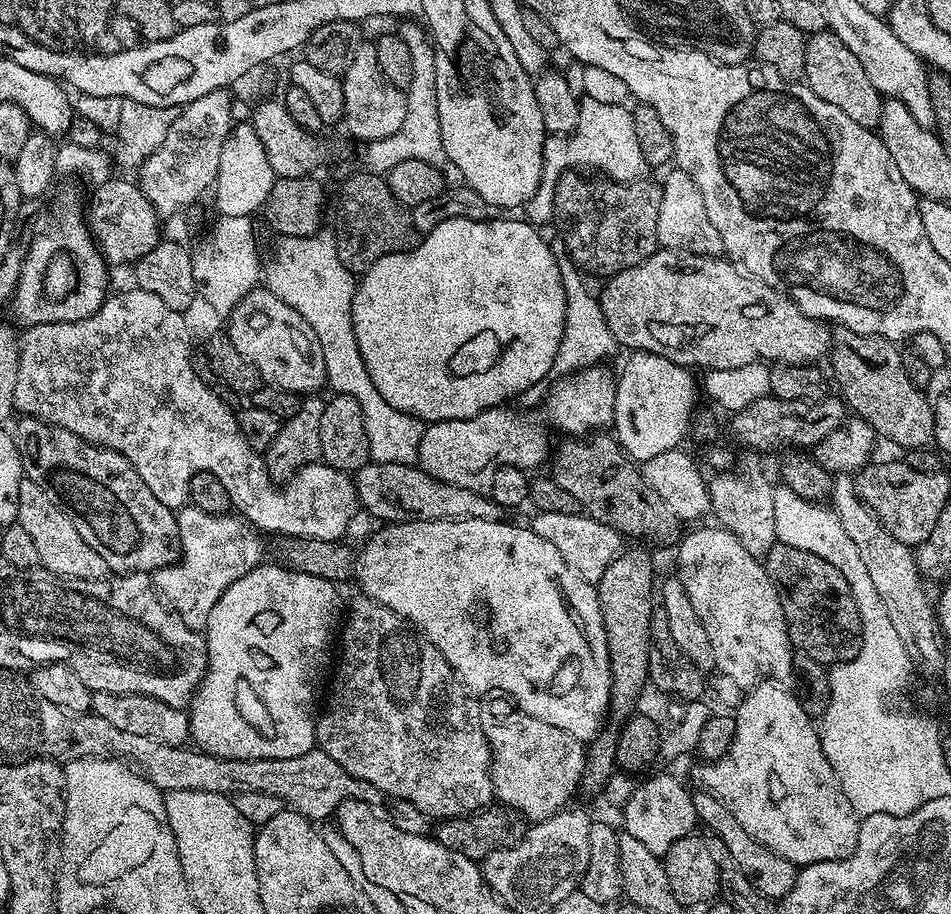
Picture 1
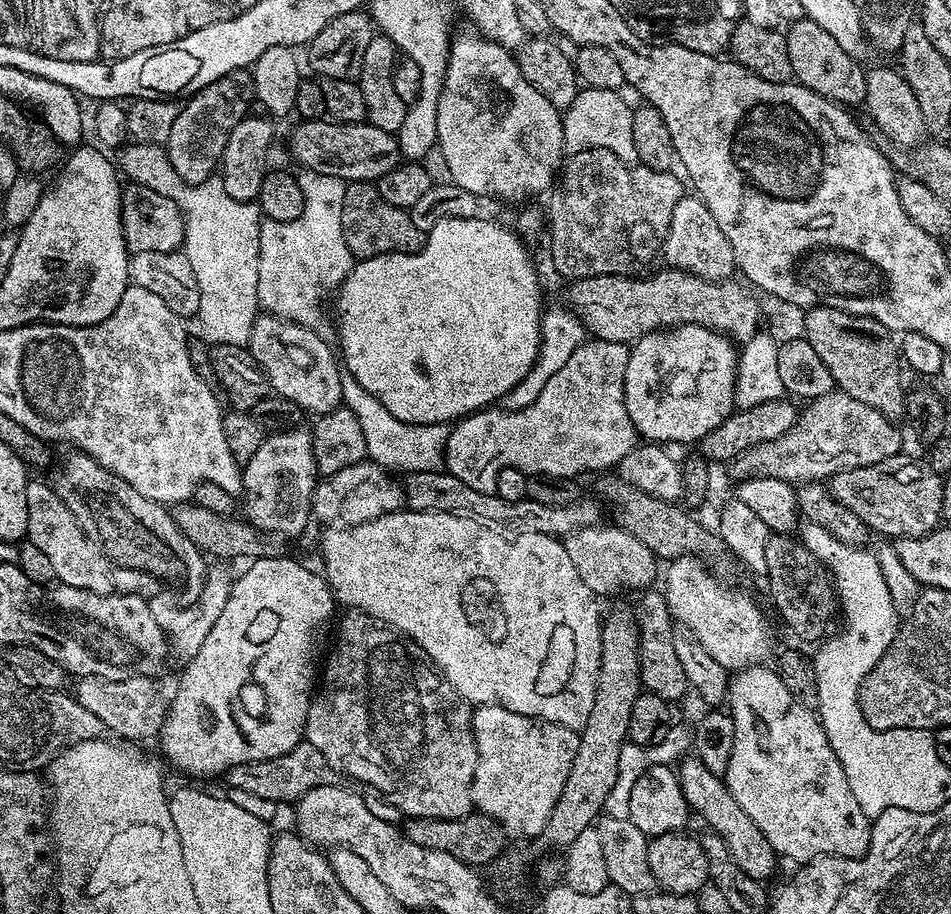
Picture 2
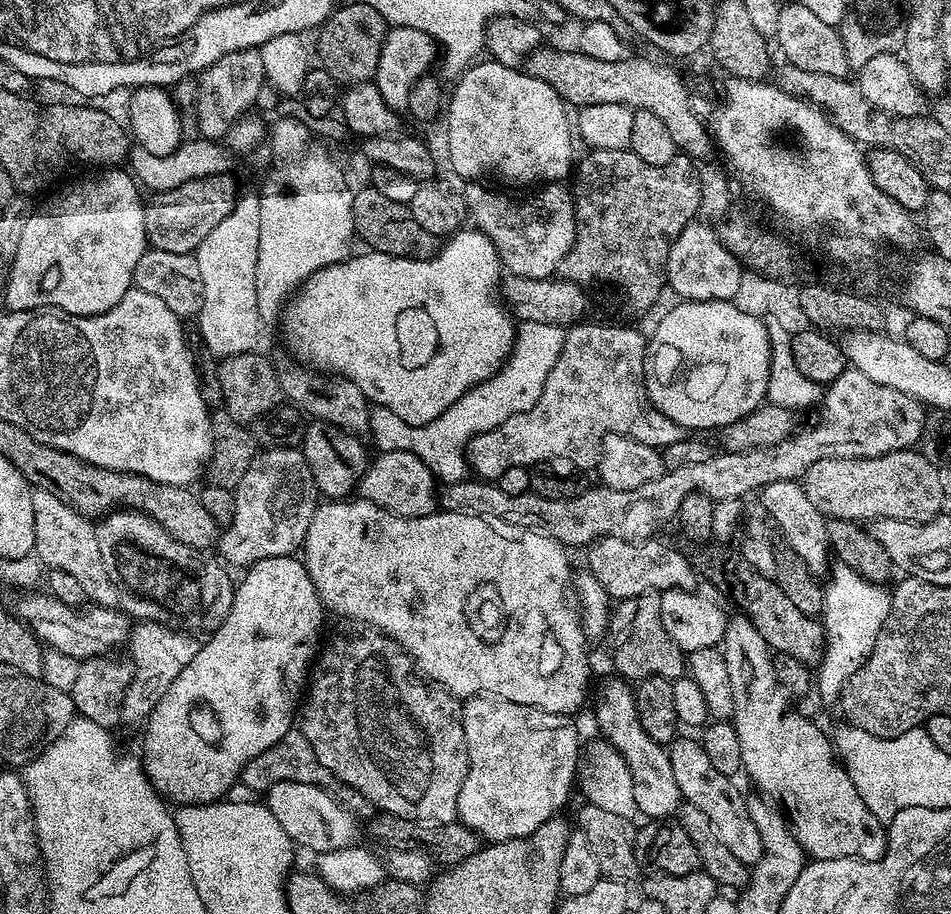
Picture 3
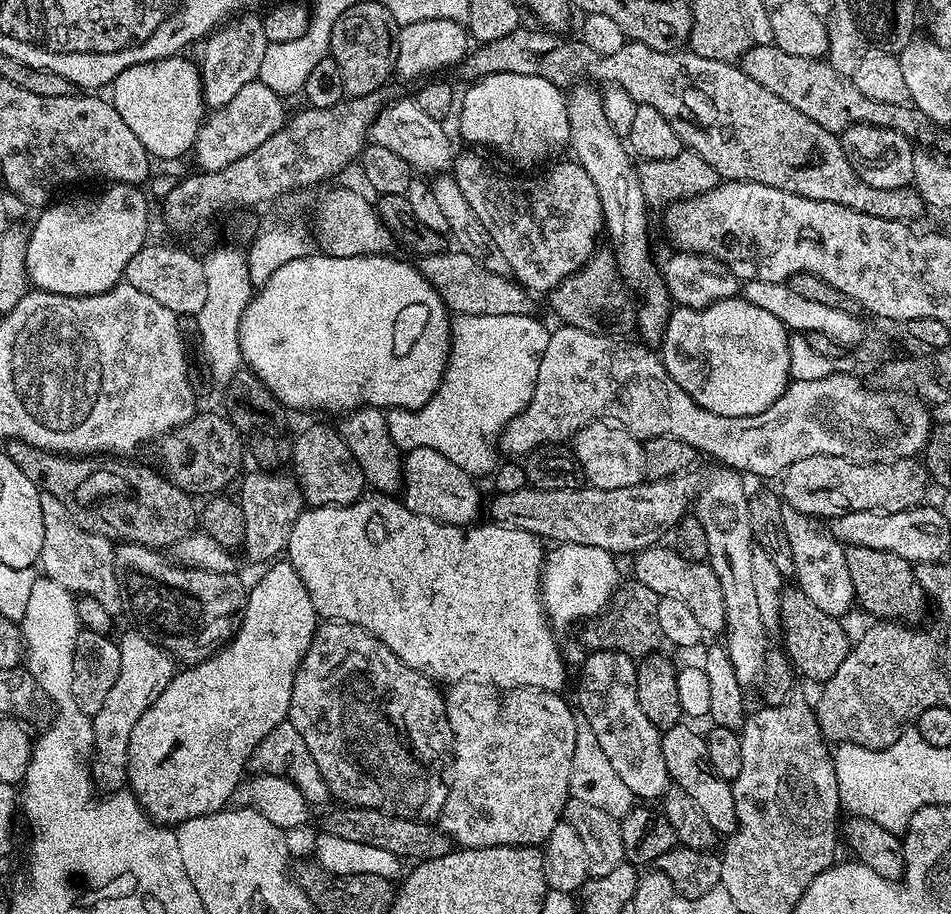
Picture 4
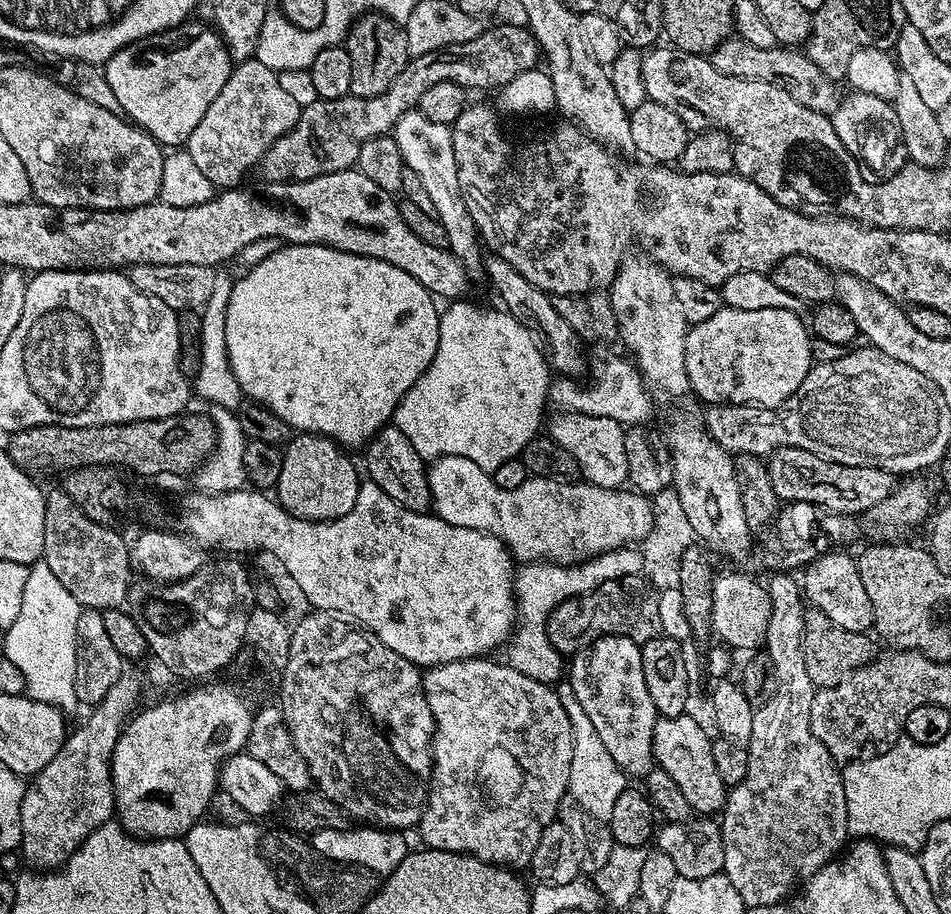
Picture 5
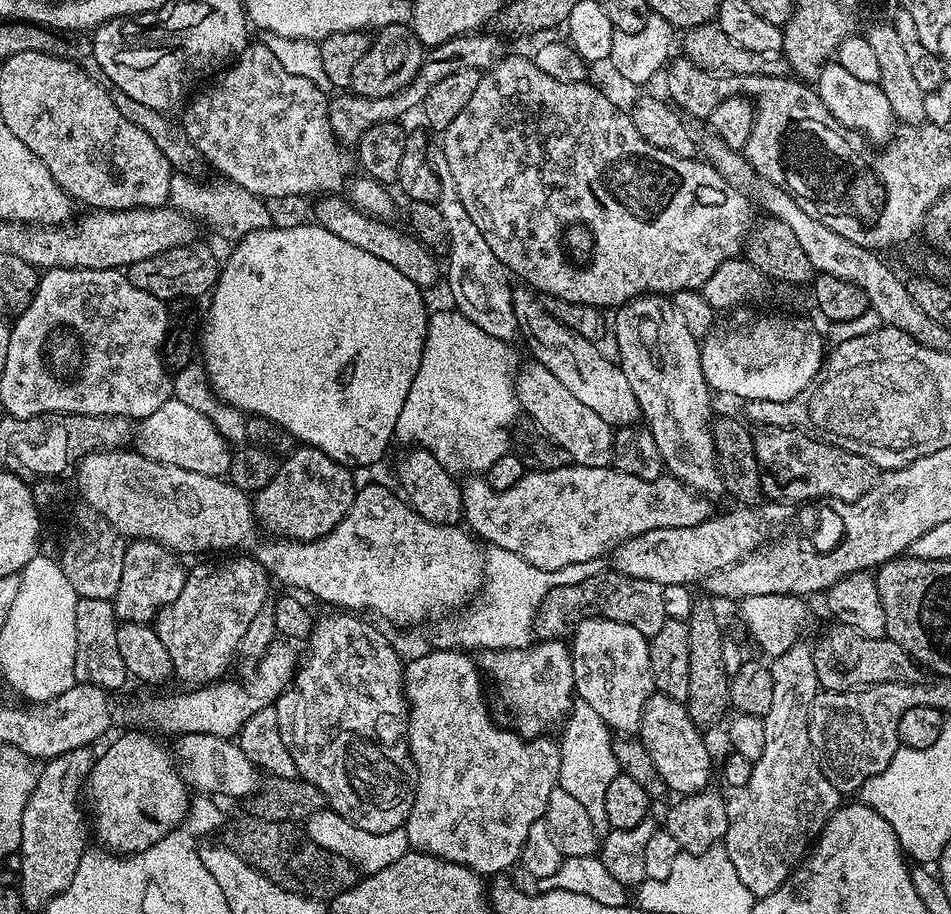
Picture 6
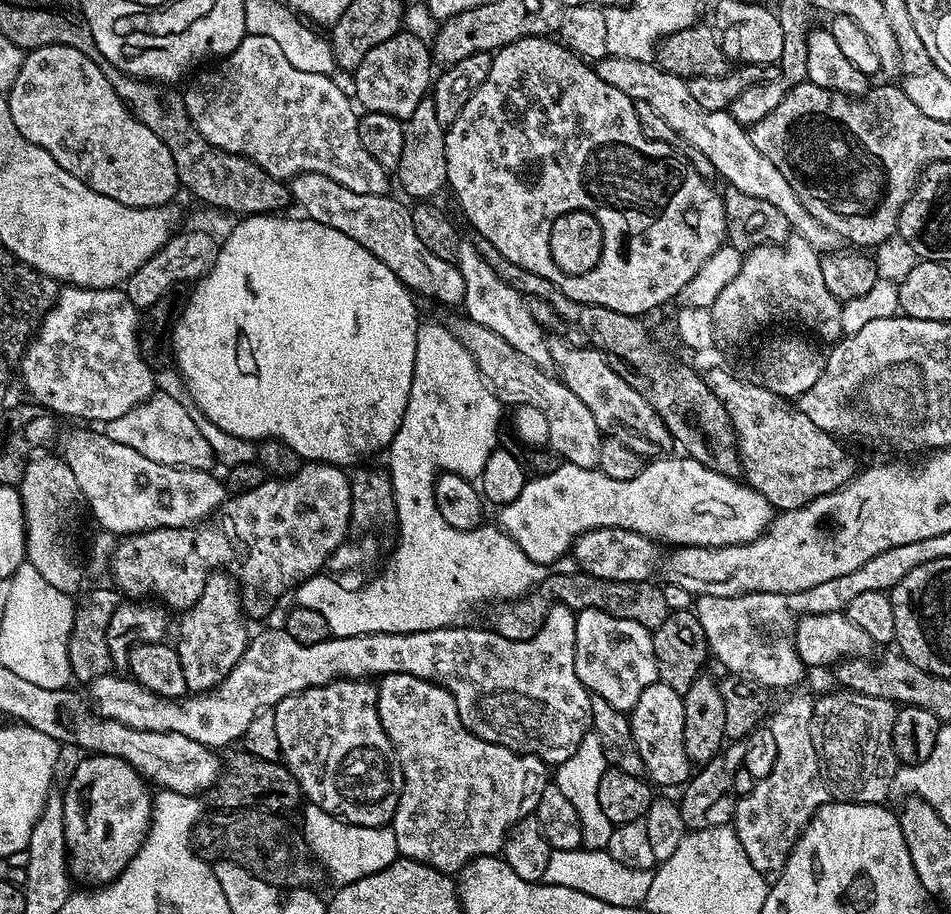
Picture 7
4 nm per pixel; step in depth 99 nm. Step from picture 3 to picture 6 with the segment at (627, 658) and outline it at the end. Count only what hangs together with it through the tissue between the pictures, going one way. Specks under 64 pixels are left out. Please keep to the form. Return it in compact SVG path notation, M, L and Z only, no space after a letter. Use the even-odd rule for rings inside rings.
M615 570L607 571L593 571L586 581L578 582L577 585L558 586L548 597L542 599L532 626L535 639L555 640L563 637L564 631L567 633L581 620L599 616L614 622L626 622L626 626L642 630L642 634L649 638L658 634L658 630L662 630L664 623L669 620L662 603L664 585L646 578L630 578Z

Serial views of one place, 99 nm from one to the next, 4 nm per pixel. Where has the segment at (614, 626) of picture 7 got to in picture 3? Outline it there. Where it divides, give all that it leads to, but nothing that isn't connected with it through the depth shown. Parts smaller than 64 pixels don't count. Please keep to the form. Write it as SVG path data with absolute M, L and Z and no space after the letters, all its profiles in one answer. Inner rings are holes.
M612 674L609 680L604 680L600 684L600 689L595 689L594 700L596 696L596 724L600 727L599 735L603 739L607 740L608 743L613 744L616 748L617 754L624 759L626 766L630 766L630 778L632 779L632 785L634 786L634 802L636 803L637 813L648 820L668 820L669 818L675 817L680 811L680 806L682 803L682 797L680 791L678 790L678 782L674 782L674 770L670 767L670 758L668 757L668 749L665 745L660 744L654 738L650 738L650 734L646 734L646 730L642 730L642 722L638 722L638 710L636 709L636 694L633 685L629 681L621 678L619 675Z

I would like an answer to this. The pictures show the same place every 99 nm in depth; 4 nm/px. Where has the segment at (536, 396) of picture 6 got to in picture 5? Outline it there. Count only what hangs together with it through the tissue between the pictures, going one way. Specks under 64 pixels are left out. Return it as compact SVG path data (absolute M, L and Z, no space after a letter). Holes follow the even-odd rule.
M561 411L560 416L552 420L550 438L567 450L574 462L578 462L580 476L587 483L603 488L618 488L627 481L628 466L626 464L626 442L624 441L625 425L614 418L591 416L582 412Z

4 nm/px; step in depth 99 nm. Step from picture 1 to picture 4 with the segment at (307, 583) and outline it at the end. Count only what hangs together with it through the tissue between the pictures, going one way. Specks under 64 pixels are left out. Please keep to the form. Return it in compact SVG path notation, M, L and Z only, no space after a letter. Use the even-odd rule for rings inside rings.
M272 562L265 568L268 569L265 570L264 577L256 585L251 585L248 588L248 604L244 608L244 614L239 628L236 629L236 635L219 652L214 653L209 660L202 660L199 664L185 667L183 669L185 672L177 671L173 675L172 681L166 686L166 690L162 690L162 694L158 694L158 702L154 702L154 706L150 706L150 710L146 710L146 714L142 714L142 718L138 718L138 726L134 726L134 730L130 734L126 784L132 795L135 796L136 801L144 807L147 816L155 820L157 824L178 826L190 818L224 811L225 808L229 807L231 800L228 799L235 794L236 787L239 786L240 779L244 776L244 768L246 772L249 767L252 751L256 749L258 742L262 742L262 738L266 738L266 734L270 734L270 730L274 730L274 726L283 724L288 720L290 698L294 690L294 678L300 668L300 659L306 654L306 650L316 633L318 617L314 610L314 602L310 602L310 594L306 590L302 578L298 578L298 570L294 570L292 564Z

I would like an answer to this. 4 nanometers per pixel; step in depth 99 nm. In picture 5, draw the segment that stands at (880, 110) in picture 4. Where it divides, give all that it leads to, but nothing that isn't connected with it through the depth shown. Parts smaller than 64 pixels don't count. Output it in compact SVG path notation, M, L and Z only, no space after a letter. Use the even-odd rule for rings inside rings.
M729 38L723 40L710 53L710 59L713 68L718 69L722 74L754 82L770 82L774 86L786 90L786 94L790 94L790 98L794 98L794 102L802 102L802 106L815 112L831 114L838 103L837 85L829 80L826 74L822 74L822 70L818 70L818 66L814 66L814 62L810 62L807 51L797 50L792 46L775 48L750 46L750 42L745 40Z

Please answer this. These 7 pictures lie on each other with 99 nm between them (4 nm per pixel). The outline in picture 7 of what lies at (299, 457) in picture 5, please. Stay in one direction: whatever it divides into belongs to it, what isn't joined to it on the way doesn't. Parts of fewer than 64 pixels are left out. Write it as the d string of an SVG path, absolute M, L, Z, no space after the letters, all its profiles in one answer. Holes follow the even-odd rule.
M304 462L301 463L298 474L294 474L290 478L286 478L285 480L268 478L265 479L262 486L258 486L258 490L242 492L225 499L223 508L220 509L218 515L211 522L201 522L190 528L159 528L158 530L150 530L149 532L133 532L125 535L123 539L117 543L116 549L112 551L110 573L112 572L113 581L111 580L111 583L115 585L125 597L152 598L148 596L157 596L157 598L161 600L157 601L159 601L165 609L171 610L173 613L176 611L176 614L182 614L190 606L194 606L194 602L198 602L198 598L204 592L204 587L209 576L217 570L223 570L240 586L240 605L244 607L245 617L252 619L253 616L254 619L260 620L263 616L271 614L272 607L276 604L276 599L278 599L288 587L289 591L293 586L300 584L304 580L308 580L311 576L317 575L317 573L323 569L320 567L322 567L323 564L327 565L329 561L331 561L332 556L338 551L340 545L345 543L347 536L344 535L348 532L348 524L351 525L352 523L352 481L349 473L334 464Z

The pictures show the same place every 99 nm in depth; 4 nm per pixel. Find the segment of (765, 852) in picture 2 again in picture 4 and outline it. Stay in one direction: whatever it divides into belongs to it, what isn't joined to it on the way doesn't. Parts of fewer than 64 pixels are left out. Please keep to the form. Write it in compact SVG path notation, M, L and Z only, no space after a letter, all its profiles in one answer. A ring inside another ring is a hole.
M687 723L675 724L673 728L663 729L660 741L662 742L662 758L666 758L666 770L669 781L675 787L686 790L694 803L706 814L706 822L714 826L718 834L730 834L736 828L736 811L734 810L734 794L729 781L718 778L714 774L714 766L710 766L710 757L706 754L706 742L703 735L692 728L687 728Z

